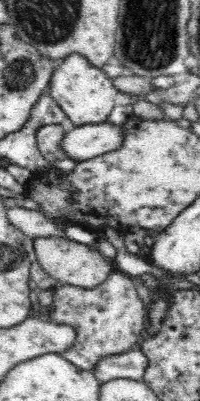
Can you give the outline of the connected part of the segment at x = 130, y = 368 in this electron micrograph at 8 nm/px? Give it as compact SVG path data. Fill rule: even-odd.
M130 349L118 355L107 355L98 360L94 373L102 384L112 379L143 380L148 358L138 349Z

